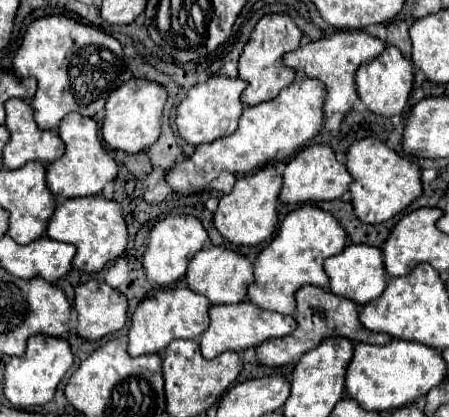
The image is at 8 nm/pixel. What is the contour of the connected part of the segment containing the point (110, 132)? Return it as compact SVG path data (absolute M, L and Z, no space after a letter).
M132 78L114 90L106 102L106 116L102 126L102 138L112 150L124 150L128 154L148 150L160 136L162 126L162 108L166 104L168 90L148 78Z

